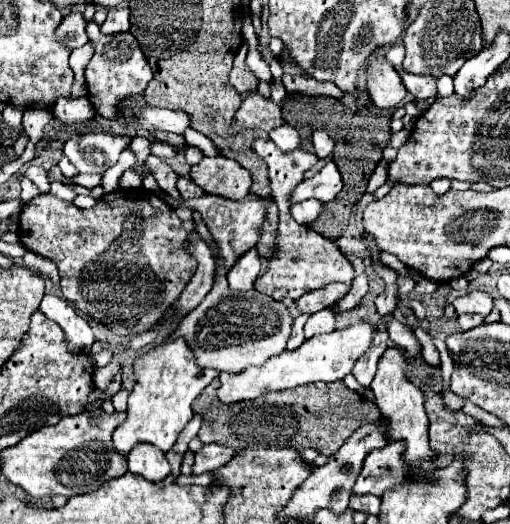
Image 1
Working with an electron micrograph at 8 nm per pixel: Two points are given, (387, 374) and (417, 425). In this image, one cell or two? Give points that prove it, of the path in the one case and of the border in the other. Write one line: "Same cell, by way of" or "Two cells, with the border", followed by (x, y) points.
Same cell, by way of (394, 384), (399, 395)

